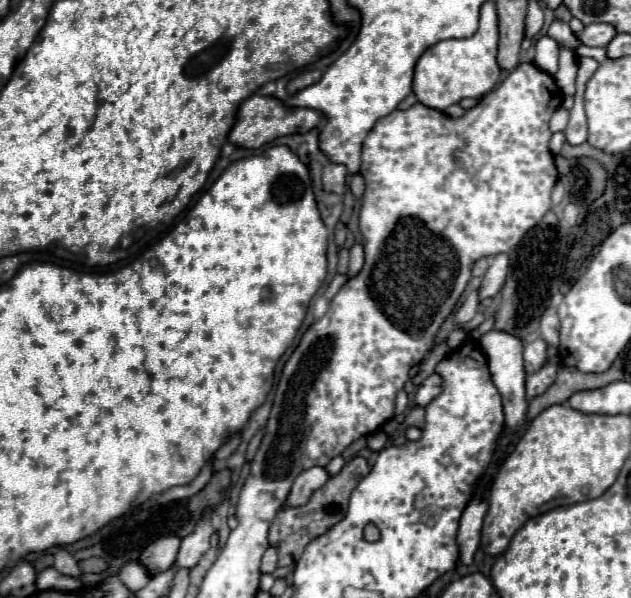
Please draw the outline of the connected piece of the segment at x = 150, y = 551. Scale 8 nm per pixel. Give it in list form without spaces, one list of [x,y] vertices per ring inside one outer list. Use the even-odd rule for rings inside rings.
[[[177,536],[157,538],[141,550],[139,564],[143,564],[147,568],[149,576],[157,576],[157,574],[165,572],[167,568],[171,568],[173,560],[177,556],[179,544],[181,544],[181,538],[177,538]]]

